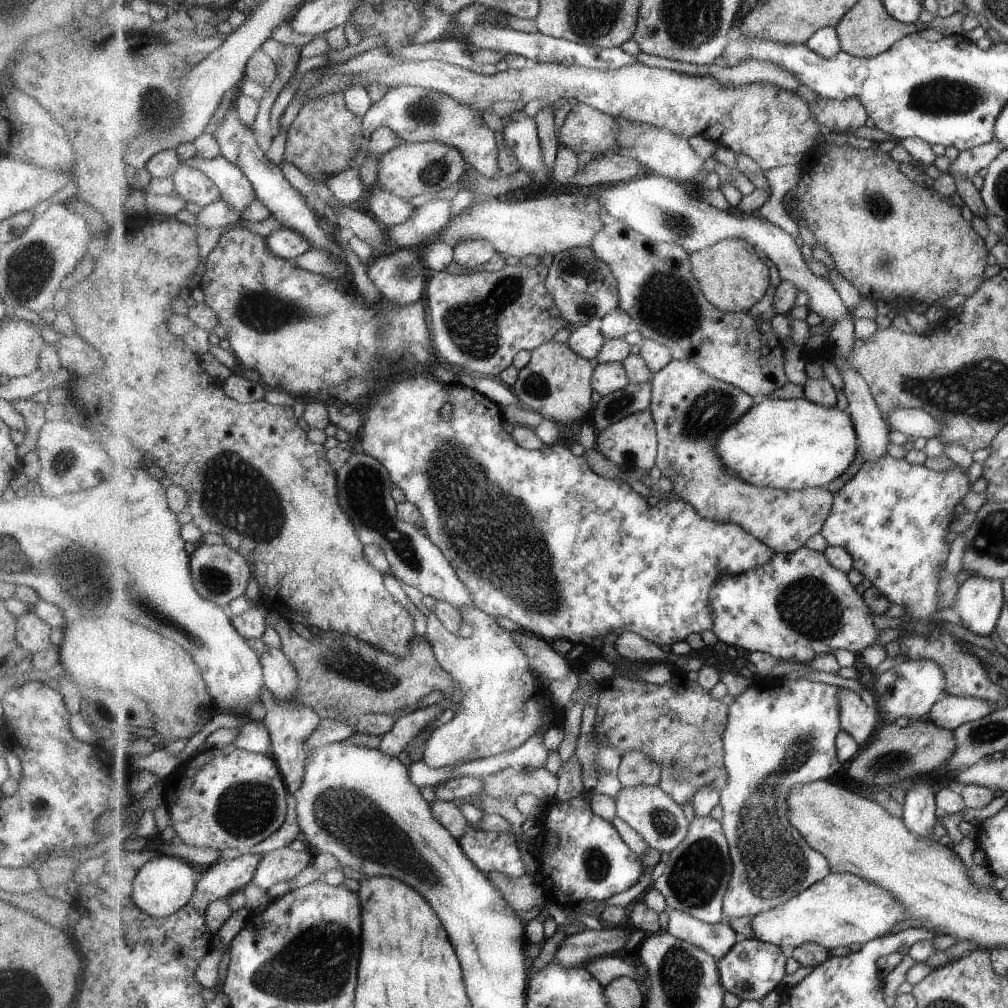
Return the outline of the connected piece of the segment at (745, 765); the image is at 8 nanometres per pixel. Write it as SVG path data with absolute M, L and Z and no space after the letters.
M763 677L754 682L754 685L741 696L735 698L734 703L730 706L729 720L726 730L722 736L725 742L725 764L728 772L728 780L725 788L720 792L720 805L723 808L723 818L721 820L724 826L726 837L730 844L730 855L732 856L733 872L730 885L724 896L724 922L727 922L727 916L730 918L739 918L740 916L751 916L755 918L761 913L773 910L778 906L784 905L816 882L822 881L826 876L832 873L830 860L819 851L811 848L806 838L791 824L788 818L788 794L796 784L810 783L819 779L829 778L833 776L843 763L838 757L837 737L842 731L842 722L840 719L839 695L840 688L835 685L828 685L820 682L809 682L809 680L786 680L783 677Z

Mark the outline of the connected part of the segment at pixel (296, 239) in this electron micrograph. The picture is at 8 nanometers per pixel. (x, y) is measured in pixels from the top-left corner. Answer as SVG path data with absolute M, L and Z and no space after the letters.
M287 227L272 232L266 239L270 249L284 259L299 258L312 246L311 240L304 237L300 232Z

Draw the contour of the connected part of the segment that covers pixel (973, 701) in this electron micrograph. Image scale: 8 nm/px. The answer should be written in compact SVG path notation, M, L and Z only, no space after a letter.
M946 695L928 713L928 718L938 727L953 731L961 724L973 722L977 718L991 714L995 706L973 697Z

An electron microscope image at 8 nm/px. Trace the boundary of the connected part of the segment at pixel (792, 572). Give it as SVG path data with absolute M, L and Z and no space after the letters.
M806 546L794 553L778 553L773 561L758 569L720 577L712 589L710 603L716 614L713 632L718 640L743 651L769 653L779 660L797 660L806 664L816 656L831 654L839 649L860 655L879 640L880 629L875 626L875 615L863 595L857 594L847 573L835 568L825 553L818 553Z

